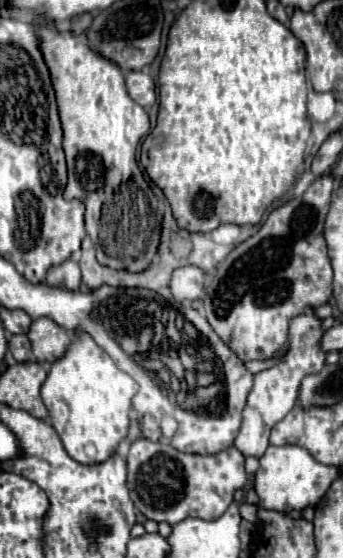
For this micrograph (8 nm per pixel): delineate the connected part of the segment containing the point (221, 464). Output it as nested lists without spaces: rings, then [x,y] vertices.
[[[136,440],[128,452],[128,492],[136,510],[148,520],[176,524],[188,516],[216,520],[232,504],[232,496],[246,484],[244,456],[234,448],[226,448],[214,456],[198,456],[180,452],[168,444]]]

